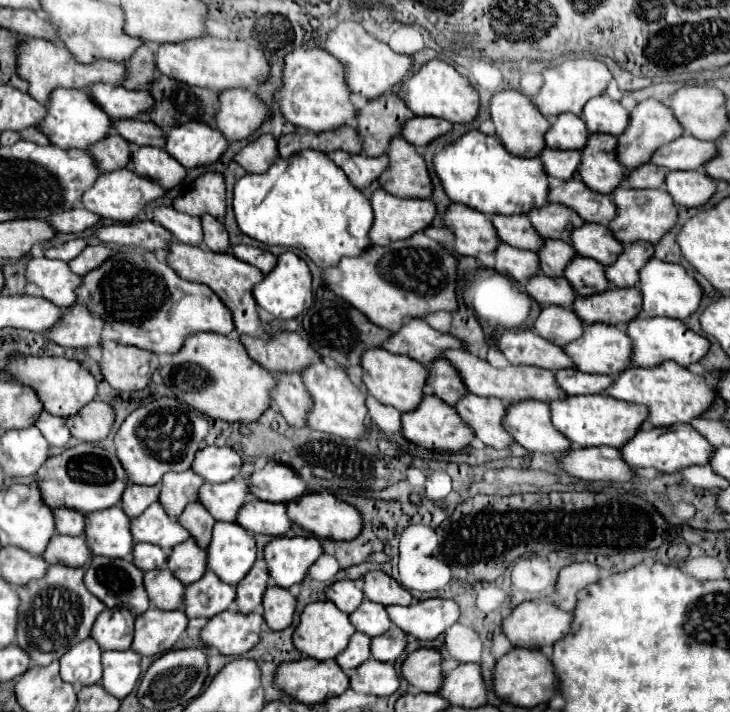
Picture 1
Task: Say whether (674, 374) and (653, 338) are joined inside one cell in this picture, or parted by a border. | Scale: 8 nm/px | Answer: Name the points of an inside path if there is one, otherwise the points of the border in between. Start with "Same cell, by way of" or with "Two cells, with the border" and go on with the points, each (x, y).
Two cells, with the border (632, 365), (636, 367), (648, 368), (655, 367), (656, 365), (663, 363), (664, 361), (672, 360), (678, 363), (678, 365), (688, 368)

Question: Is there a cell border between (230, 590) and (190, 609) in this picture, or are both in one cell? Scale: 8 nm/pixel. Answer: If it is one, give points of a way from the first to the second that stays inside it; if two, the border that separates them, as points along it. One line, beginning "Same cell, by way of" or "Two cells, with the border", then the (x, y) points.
Same cell, by way of (220, 603), (203, 613)

